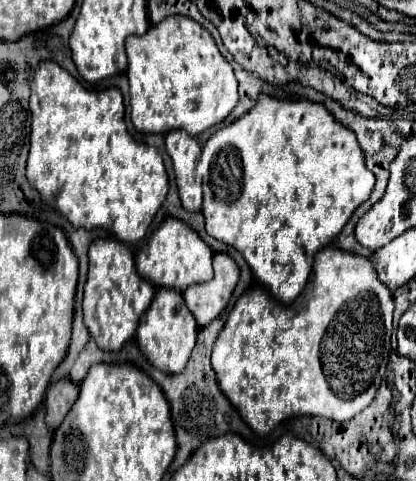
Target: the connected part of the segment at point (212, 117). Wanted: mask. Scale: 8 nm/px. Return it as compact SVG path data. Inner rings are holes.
M166 17L144 35L126 41L132 123L140 133L182 129L188 135L222 123L238 105L238 81L232 65L222 57L212 35L190 17Z

